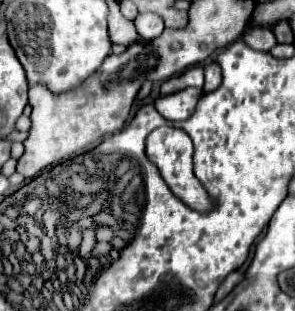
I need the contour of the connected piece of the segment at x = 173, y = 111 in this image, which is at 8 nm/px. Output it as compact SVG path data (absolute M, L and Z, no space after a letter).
M187 88L187 90L181 90L177 94L169 94L169 96L159 98L155 102L155 108L157 108L157 112L161 112L163 118L167 118L171 122L187 120L193 114L193 108L197 106L201 96L203 96L203 90Z

